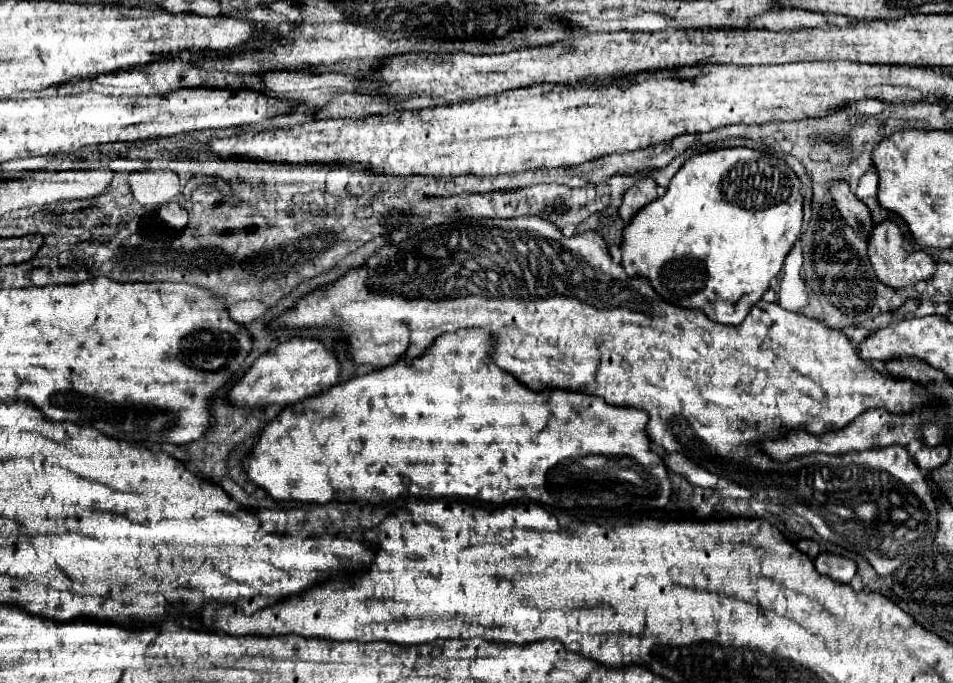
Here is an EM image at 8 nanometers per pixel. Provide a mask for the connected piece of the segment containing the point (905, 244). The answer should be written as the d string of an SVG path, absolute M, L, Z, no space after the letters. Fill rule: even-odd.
M893 220L875 222L873 228L871 228L871 234L867 238L867 244L869 244L869 260L871 260L871 266L875 270L875 276L885 286L907 288L907 286L913 286L913 284L917 284L921 280L931 278L933 272L935 272L936 260L932 257L934 264L931 264L930 258L927 257L928 253L913 248L913 244L903 234L903 230L899 228L899 224L895 224Z

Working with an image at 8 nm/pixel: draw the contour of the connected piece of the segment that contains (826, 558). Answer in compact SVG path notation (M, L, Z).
M823 552L815 558L815 568L819 570L819 574L829 576L837 582L845 582L845 584L851 582L851 578L857 572L857 566L853 560L837 556L837 554L829 554L829 552Z

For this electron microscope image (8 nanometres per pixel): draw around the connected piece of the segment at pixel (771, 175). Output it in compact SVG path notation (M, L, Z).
M725 148L725 150L711 150L711 152L703 152L703 154L695 154L691 158L685 160L685 164L679 168L679 172L671 178L671 184L667 186L667 192L663 198L657 198L651 206L645 206L633 220L631 224L625 226L623 230L623 260L621 266L625 268L627 274L631 276L643 276L649 278L651 286L655 288L657 294L661 294L667 302L675 304L675 306L683 306L683 308L695 308L695 310L703 310L711 320L715 322L723 322L723 324L733 324L737 326L739 322L743 322L743 318L747 316L747 312L751 310L751 306L755 302L759 302L763 298L763 294L769 290L771 280L779 276L783 262L787 258L787 254L791 252L795 240L801 234L801 226L803 226L803 194L801 194L801 180L797 178L797 174L777 156L771 154L761 154L757 150L751 148Z

